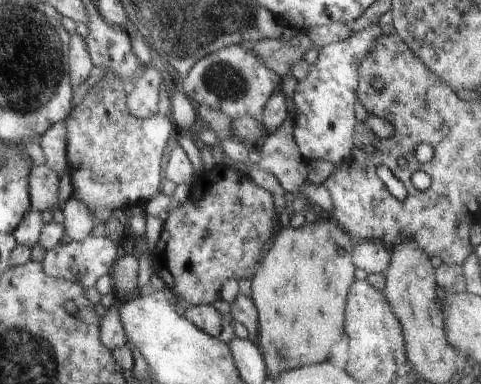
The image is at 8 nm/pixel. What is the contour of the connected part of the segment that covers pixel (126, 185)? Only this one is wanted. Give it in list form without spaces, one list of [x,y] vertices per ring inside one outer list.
[[[108,72],[64,119],[72,193],[92,212],[95,223],[108,220],[117,209],[143,206],[162,192],[162,154],[173,124],[158,113],[145,119],[132,116],[126,104],[126,89],[116,74]]]

